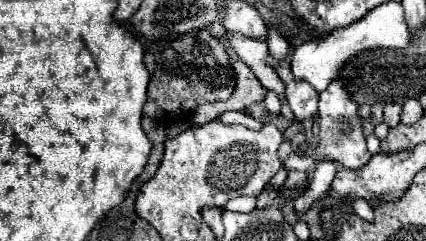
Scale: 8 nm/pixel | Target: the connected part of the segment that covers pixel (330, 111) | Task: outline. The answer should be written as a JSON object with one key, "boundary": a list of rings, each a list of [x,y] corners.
{"boundary":[[[334,80],[324,92],[320,92],[320,126],[312,156],[316,156],[316,160],[338,162],[348,170],[360,170],[372,158],[362,134],[358,104],[352,100],[352,96],[348,96],[348,92],[344,92],[344,84],[340,84],[340,80]]]}

